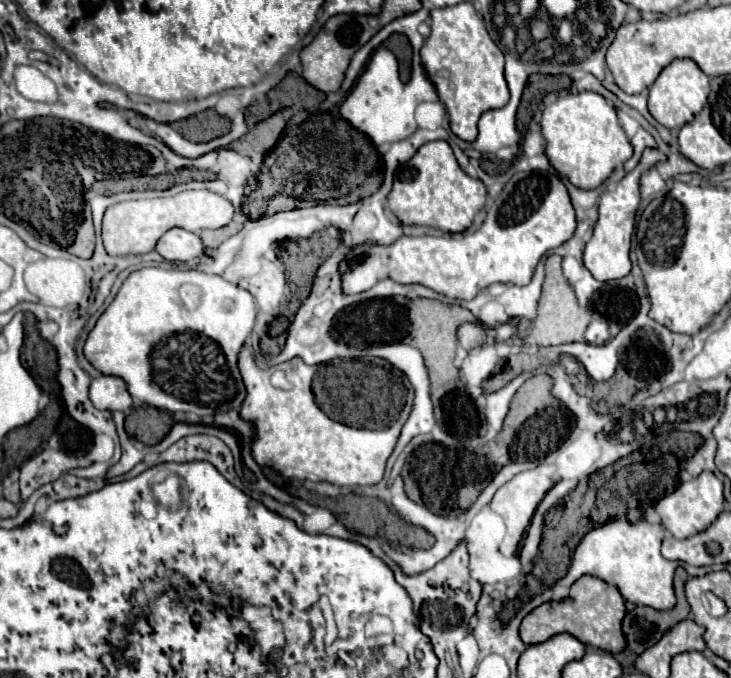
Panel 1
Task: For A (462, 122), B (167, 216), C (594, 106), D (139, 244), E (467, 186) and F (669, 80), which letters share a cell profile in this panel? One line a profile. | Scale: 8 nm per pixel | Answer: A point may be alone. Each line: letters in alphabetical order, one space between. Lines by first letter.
A
B D
C
E
F

